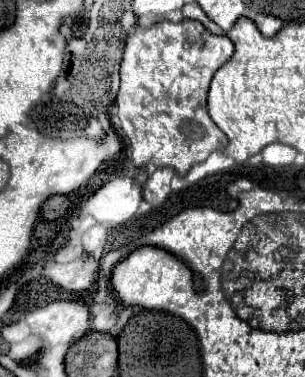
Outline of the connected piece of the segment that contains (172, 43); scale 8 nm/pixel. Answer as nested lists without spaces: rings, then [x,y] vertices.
[[[162,19],[162,21],[158,21],[152,27],[136,27],[134,33],[128,35],[126,49],[124,49],[124,57],[122,57],[122,65],[120,65],[120,79],[122,81],[120,81],[120,91],[116,95],[116,107],[118,107],[120,125],[122,125],[124,133],[130,139],[130,145],[132,145],[132,163],[136,167],[148,167],[148,165],[154,165],[154,167],[172,167],[172,169],[176,169],[176,173],[180,177],[184,177],[196,163],[202,163],[212,151],[224,149],[228,145],[226,135],[216,127],[216,123],[210,119],[210,115],[206,111],[206,93],[208,93],[208,87],[210,87],[210,81],[212,81],[214,73],[232,57],[232,53],[234,53],[234,45],[232,45],[232,41],[226,35],[214,35],[208,29],[204,29],[202,23],[190,21],[190,19],[184,19],[184,21],[178,21],[178,23],[172,23],[168,19]]]

